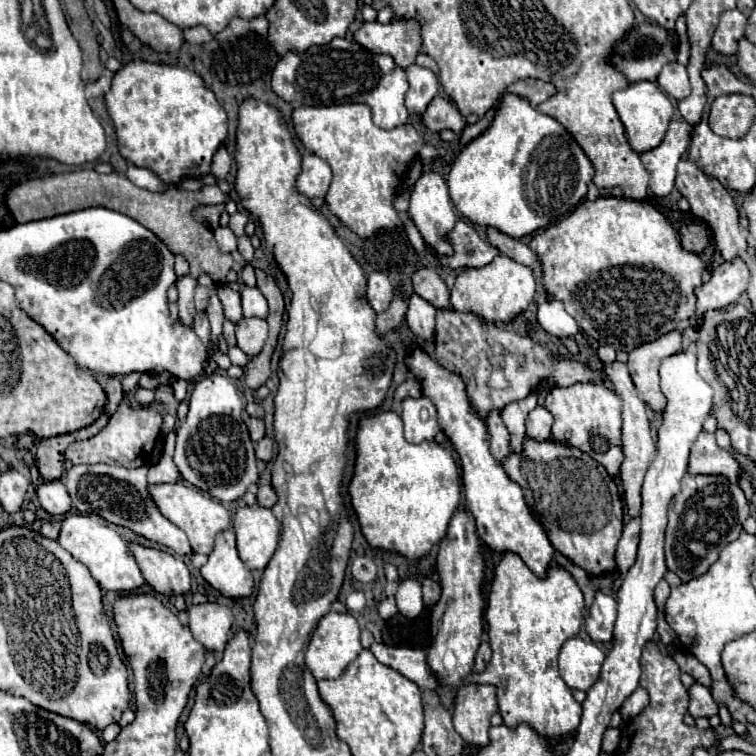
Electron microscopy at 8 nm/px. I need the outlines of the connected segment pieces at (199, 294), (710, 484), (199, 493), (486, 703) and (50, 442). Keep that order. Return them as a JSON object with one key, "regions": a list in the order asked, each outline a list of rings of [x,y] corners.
{"regions":[[[[198,285],[196,291],[194,291],[194,305],[196,305],[196,311],[204,311],[206,305],[208,305],[208,289]]],[[[690,475],[682,479],[682,491],[670,501],[666,527],[666,565],[680,579],[704,575],[718,559],[720,551],[742,531],[744,519],[750,515],[750,505],[742,489],[730,483],[724,475]]],[[[178,481],[178,483],[160,483],[160,485],[148,485],[148,493],[154,499],[154,503],[158,505],[160,513],[172,521],[174,525],[178,525],[190,539],[190,545],[194,549],[194,553],[204,553],[210,555],[214,549],[214,537],[218,531],[224,531],[232,525],[230,521],[230,513],[228,509],[218,503],[214,497],[210,497],[206,491],[186,483],[186,481]]],[[[468,683],[456,693],[454,703],[454,729],[462,735],[468,745],[488,745],[490,717],[498,711],[496,689],[492,685]]],[[[102,415],[94,425],[88,425],[84,429],[78,429],[74,433],[64,433],[64,435],[56,435],[56,437],[48,437],[42,439],[38,443],[38,453],[36,453],[36,467],[40,471],[40,475],[48,481],[48,479],[60,479],[62,471],[64,471],[64,451],[70,443],[80,441],[80,439],[88,439],[94,433],[98,433],[108,421],[108,415]]]]}

